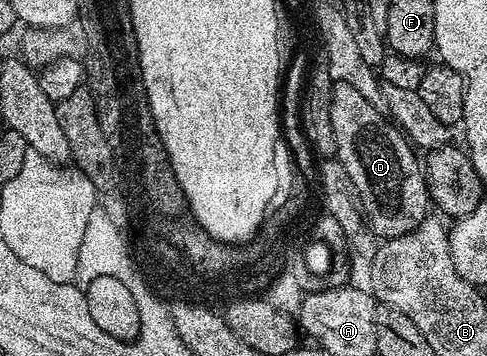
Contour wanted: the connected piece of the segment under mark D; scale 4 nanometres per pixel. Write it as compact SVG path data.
M340 83L334 84L331 95L331 127L335 131L336 160L341 161L347 175L351 175L351 183L355 183L355 191L361 196L361 210L365 212L369 226L378 238L407 235L407 231L419 227L419 223L423 223L423 219L430 216L431 202L429 188L425 182L425 170L419 157L416 157L418 154L409 138L378 106L363 99L363 94L355 91L355 87Z

